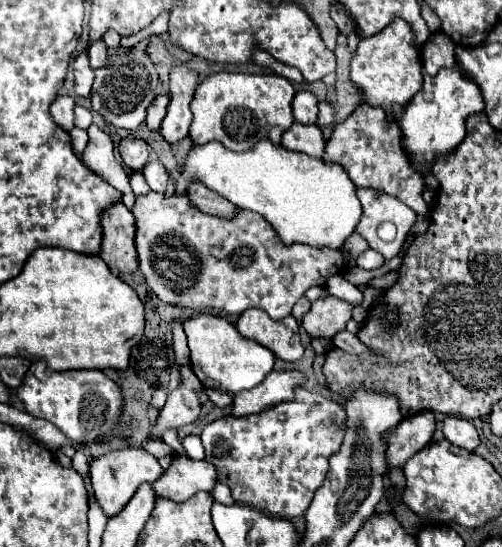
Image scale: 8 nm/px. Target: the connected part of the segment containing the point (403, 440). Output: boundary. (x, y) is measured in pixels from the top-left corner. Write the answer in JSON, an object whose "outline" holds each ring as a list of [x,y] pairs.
{"outline":[[[424,411],[418,415],[406,417],[392,433],[388,441],[388,467],[402,467],[414,453],[426,447],[432,441],[436,429],[434,413]]]}

